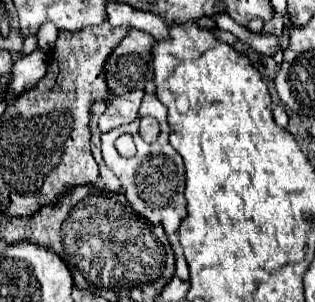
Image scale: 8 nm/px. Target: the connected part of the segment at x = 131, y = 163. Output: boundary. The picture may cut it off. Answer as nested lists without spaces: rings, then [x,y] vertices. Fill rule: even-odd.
[[[145,94],[139,114],[133,122],[129,124],[121,124],[105,134],[101,134],[101,152],[103,152],[103,160],[105,164],[115,172],[115,176],[121,182],[121,188],[125,192],[125,198],[129,200],[131,208],[143,216],[145,220],[149,220],[151,224],[163,224],[167,236],[171,236],[173,232],[177,232],[181,220],[187,214],[187,200],[183,196],[183,188],[185,188],[185,166],[183,166],[183,158],[173,150],[173,146],[169,144],[169,126],[167,126],[167,110],[165,106],[157,100],[155,94]],[[145,116],[153,116],[157,118],[161,132],[159,138],[151,144],[145,144],[145,140],[139,136],[139,120]],[[121,134],[131,134],[137,146],[137,152],[133,158],[123,158],[119,156],[119,152],[115,150],[115,140]]]

